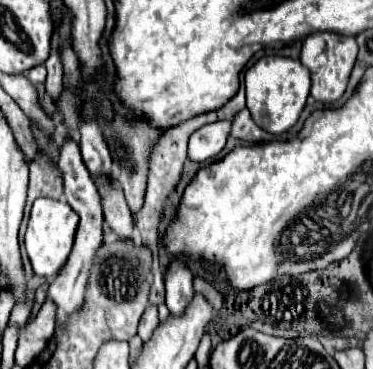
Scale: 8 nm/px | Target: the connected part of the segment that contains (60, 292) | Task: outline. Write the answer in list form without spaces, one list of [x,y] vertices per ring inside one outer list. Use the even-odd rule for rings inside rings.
[[[67,138],[61,146],[61,156],[59,156],[59,168],[63,172],[63,188],[65,188],[65,198],[73,206],[73,210],[79,214],[79,228],[75,236],[75,244],[71,250],[71,256],[59,276],[51,282],[49,286],[49,298],[57,304],[57,320],[65,322],[69,312],[75,312],[85,298],[85,288],[87,288],[87,278],[89,278],[89,266],[95,256],[95,250],[101,246],[101,228],[103,228],[103,208],[101,208],[101,198],[99,192],[95,190],[95,184],[91,180],[89,170],[83,164],[83,158],[79,154],[79,144],[73,138]]]

